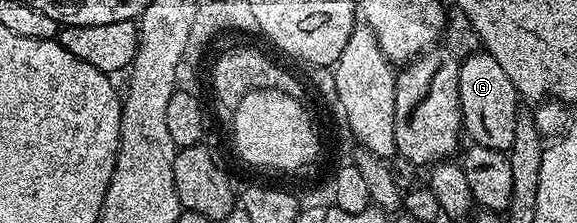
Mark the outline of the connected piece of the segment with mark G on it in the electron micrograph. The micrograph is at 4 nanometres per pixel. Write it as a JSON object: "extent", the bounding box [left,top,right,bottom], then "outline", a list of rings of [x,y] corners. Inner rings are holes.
{"extent":[459,51,519,151],"outline":[[[478,51],[461,61],[461,70],[459,71],[461,124],[464,132],[467,134],[468,140],[472,144],[500,149],[502,151],[509,150],[511,139],[513,138],[511,132],[511,109],[509,113],[509,105],[514,104],[513,106],[516,106],[518,104],[516,101],[519,101],[517,89],[511,83],[511,79],[507,79],[507,71],[503,71],[503,67],[499,67],[499,63],[495,63],[495,59],[491,54]]]}

